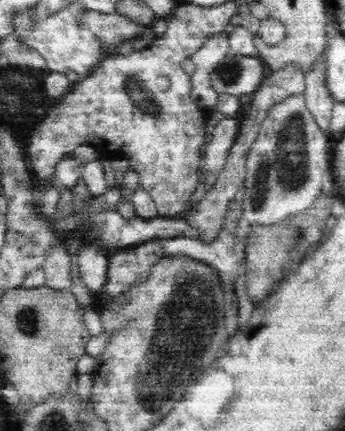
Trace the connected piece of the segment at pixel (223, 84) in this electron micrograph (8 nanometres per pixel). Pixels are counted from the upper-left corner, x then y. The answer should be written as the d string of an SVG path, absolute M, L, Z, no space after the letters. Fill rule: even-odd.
M230 53L214 70L212 81L217 92L244 95L257 92L264 84L267 64L258 55Z

